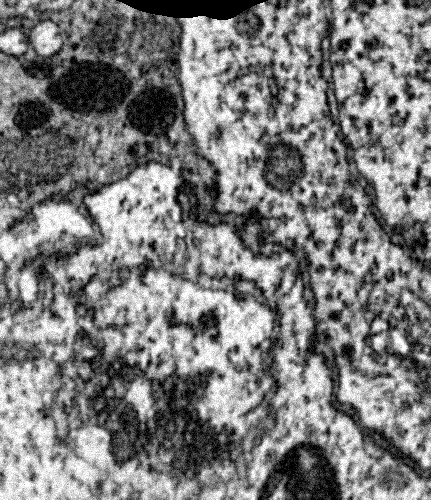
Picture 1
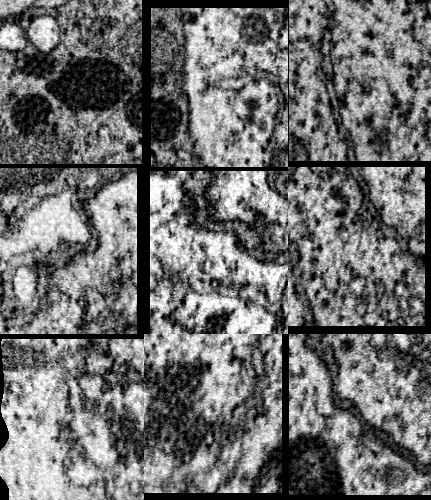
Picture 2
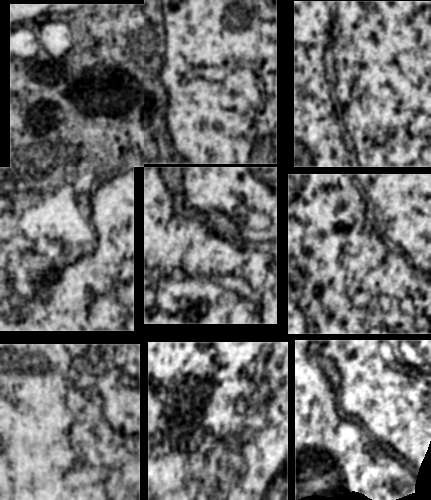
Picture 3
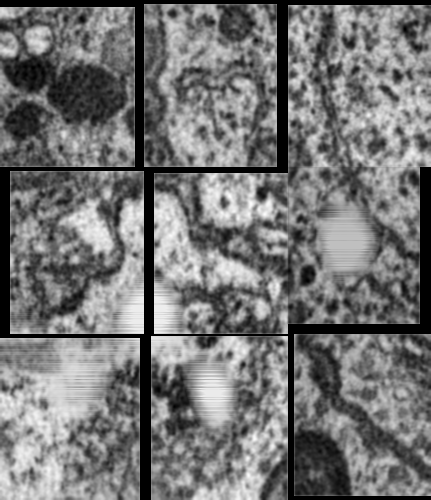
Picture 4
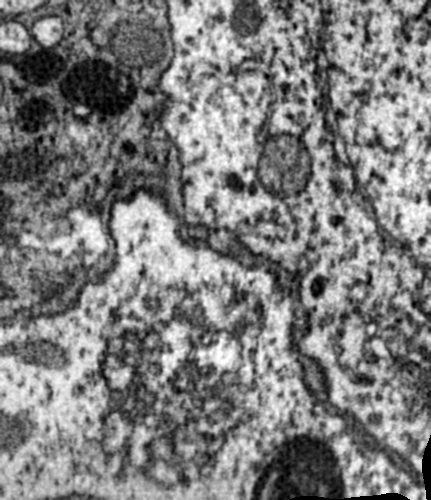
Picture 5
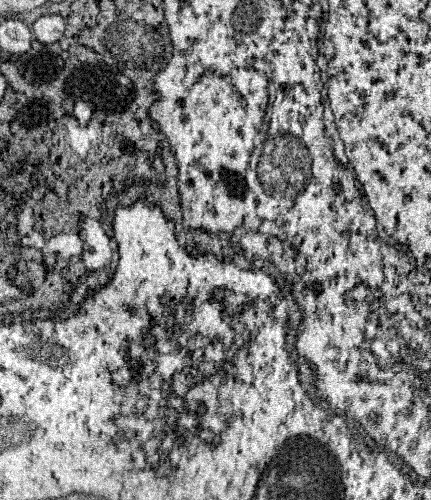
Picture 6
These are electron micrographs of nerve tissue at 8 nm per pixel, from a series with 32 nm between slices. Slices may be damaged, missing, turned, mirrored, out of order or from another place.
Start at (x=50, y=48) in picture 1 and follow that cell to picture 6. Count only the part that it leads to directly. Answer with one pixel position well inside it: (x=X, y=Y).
(x=50, y=29)

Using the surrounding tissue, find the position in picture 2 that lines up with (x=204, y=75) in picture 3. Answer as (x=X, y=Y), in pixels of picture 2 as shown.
(x=222, y=85)

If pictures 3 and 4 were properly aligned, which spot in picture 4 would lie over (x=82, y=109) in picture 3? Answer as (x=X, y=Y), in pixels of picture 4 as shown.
(x=63, y=112)

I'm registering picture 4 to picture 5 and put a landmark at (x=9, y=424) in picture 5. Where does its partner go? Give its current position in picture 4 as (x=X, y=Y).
(x=5, y=428)

